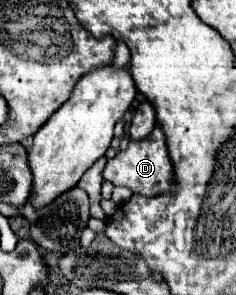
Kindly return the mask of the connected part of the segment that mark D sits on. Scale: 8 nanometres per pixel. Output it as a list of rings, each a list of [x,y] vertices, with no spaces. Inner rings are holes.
[[[156,125],[154,131],[136,141],[130,141],[126,151],[118,151],[118,155],[114,159],[110,159],[102,171],[104,179],[110,181],[112,185],[120,185],[120,187],[128,187],[138,195],[146,195],[146,197],[154,197],[154,195],[162,195],[166,191],[170,191],[172,187],[172,163],[168,157],[168,147],[166,147],[166,139],[162,129]]]

